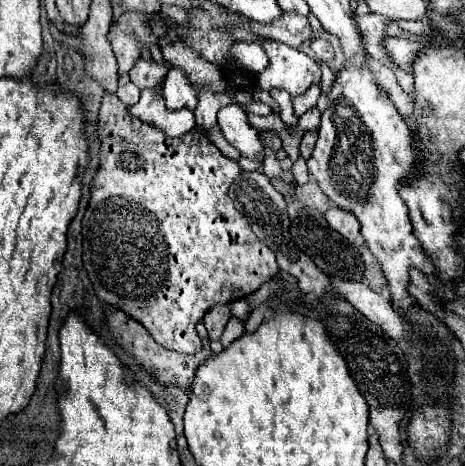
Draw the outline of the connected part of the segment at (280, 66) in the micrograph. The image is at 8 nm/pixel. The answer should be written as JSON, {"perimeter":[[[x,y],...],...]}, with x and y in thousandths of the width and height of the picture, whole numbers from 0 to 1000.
{"perimeter":[[[572,86],[563,99],[581,124],[581,137],[563,159],[555,159],[559,193],[581,193],[585,185],[606,189],[628,206],[645,206],[671,180],[688,176],[692,155],[675,124],[594,86]]]}

